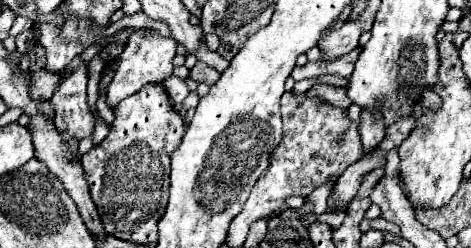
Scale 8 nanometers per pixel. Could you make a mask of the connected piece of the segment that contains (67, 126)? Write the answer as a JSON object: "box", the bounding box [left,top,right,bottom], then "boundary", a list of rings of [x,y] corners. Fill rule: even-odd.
{"box":[50,57,94,143],"boundary":[[[76,57],[70,65],[70,71],[62,85],[56,89],[50,103],[56,107],[54,125],[62,135],[62,141],[68,143],[72,139],[80,141],[94,133],[94,117],[86,103],[86,83],[88,83],[88,69]]]}

